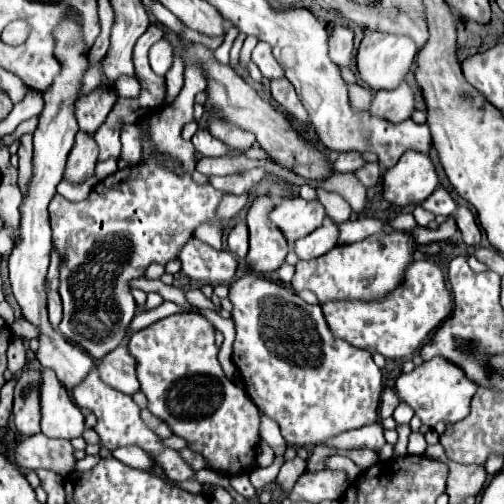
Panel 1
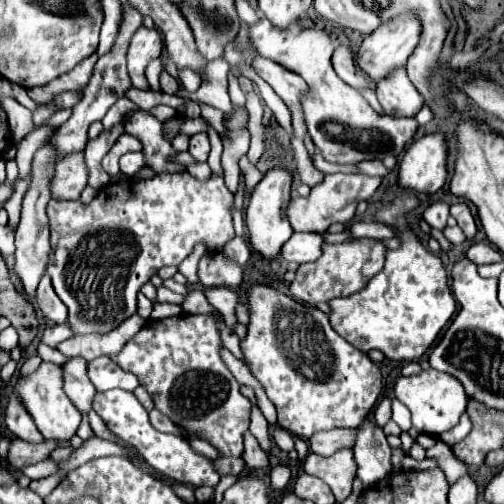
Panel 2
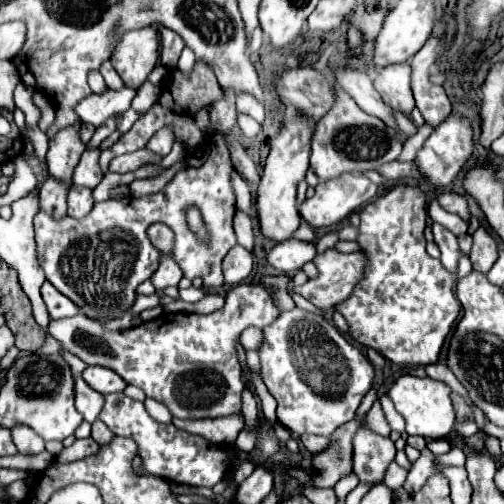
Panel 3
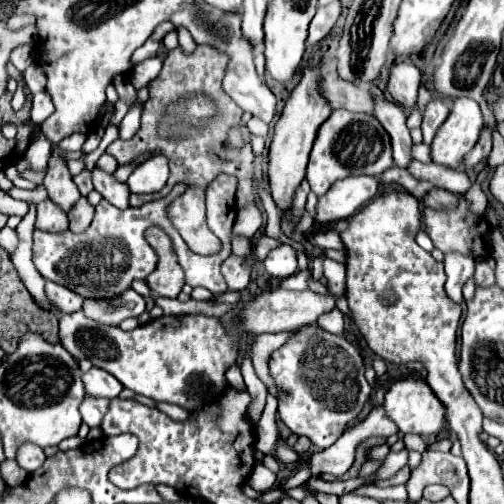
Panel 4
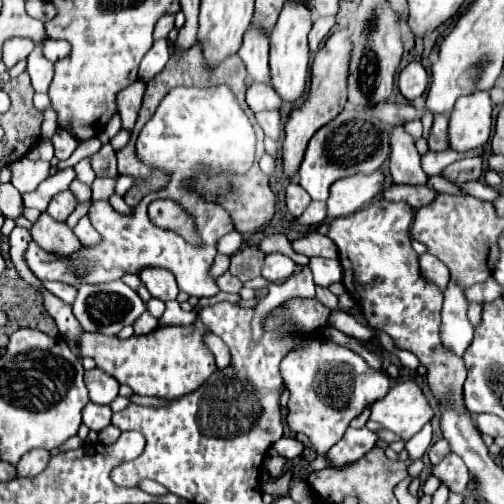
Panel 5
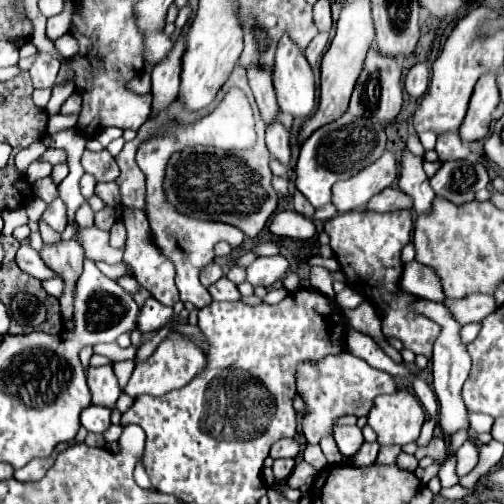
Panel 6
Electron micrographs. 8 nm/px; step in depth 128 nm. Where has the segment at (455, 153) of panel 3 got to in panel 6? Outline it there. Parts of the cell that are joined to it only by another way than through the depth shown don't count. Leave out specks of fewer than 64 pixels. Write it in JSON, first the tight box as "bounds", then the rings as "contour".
{"bounds":[460,74,500,144],"contour":[[[484,74],[472,94],[468,114],[464,118],[464,124],[460,126],[460,138],[470,144],[476,140],[486,138],[490,132],[492,112],[500,102],[500,92],[496,84],[496,74]]]}

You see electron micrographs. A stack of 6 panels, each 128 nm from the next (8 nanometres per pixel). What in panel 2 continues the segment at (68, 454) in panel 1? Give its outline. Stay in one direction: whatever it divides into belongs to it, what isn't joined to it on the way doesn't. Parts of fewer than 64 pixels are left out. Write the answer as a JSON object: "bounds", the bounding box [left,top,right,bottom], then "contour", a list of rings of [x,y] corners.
{"bounds":[8,436,56,470],"contour":[[[14,436],[10,438],[10,450],[8,450],[8,462],[12,468],[20,470],[28,464],[34,464],[34,462],[40,462],[40,460],[46,460],[48,454],[56,448],[56,442],[52,440],[44,440],[42,448],[36,448],[34,444],[24,444],[20,440],[16,440]]]}

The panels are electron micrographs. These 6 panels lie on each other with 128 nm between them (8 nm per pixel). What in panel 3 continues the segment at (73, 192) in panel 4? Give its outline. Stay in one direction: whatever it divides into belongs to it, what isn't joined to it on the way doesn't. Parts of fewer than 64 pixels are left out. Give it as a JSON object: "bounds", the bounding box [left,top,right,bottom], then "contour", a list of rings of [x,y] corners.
{"bounds":[46,124,84,186],"contour":[[[76,124],[76,128],[64,128],[56,140],[50,140],[46,154],[50,176],[66,186],[72,186],[72,172],[84,152],[84,144],[78,138],[78,128],[80,124]]]}

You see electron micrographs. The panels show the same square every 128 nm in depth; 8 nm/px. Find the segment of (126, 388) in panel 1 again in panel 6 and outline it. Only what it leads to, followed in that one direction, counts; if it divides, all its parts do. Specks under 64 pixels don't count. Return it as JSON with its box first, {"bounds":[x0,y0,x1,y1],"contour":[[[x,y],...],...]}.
{"bounds":[88,364,122,408],"contour":[[[112,364],[90,368],[88,370],[88,386],[92,392],[92,404],[114,408],[118,396],[122,394],[118,386],[118,378],[112,370]]]}

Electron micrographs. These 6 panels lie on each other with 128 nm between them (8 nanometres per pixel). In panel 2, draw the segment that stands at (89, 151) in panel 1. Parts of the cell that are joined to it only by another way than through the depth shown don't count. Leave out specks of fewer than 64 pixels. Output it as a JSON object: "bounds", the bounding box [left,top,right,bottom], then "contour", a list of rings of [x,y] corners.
{"bounds":[52,156,86,200],"contour":[[[66,156],[56,164],[56,172],[52,176],[52,198],[54,200],[78,200],[80,192],[86,186],[86,168],[84,156]]]}

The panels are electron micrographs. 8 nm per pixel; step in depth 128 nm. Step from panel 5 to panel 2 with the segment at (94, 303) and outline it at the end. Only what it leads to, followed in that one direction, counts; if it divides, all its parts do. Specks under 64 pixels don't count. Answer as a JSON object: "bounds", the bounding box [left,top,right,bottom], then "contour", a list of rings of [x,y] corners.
{"bounds":[154,288,184,304],"contour":[[[158,288],[158,294],[156,294],[156,300],[154,302],[174,302],[174,304],[180,304],[184,300],[184,296],[180,296],[180,294],[174,294],[172,290],[168,290],[168,288]]]}

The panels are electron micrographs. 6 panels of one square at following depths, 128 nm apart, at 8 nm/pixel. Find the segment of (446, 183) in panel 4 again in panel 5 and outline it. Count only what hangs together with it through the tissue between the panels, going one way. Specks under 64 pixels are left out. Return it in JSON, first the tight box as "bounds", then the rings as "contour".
{"bounds":[462,180,500,202],"contour":[[[478,180],[476,184],[464,184],[462,190],[466,190],[466,192],[468,192],[470,196],[474,196],[474,198],[488,200],[488,202],[494,202],[494,200],[500,198],[500,194],[498,194],[492,186],[488,186],[486,182],[482,182],[482,180]]]}

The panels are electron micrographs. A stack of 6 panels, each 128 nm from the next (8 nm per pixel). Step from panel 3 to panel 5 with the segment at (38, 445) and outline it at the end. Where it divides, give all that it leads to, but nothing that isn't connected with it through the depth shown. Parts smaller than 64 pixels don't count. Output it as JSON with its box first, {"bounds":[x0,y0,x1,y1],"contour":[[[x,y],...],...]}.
{"bounds":[16,450,50,478],"contour":[[[44,450],[28,452],[28,456],[24,456],[24,460],[20,460],[20,464],[16,466],[18,468],[18,478],[38,476],[40,472],[46,470],[48,462],[50,462],[50,452],[44,452]]]}

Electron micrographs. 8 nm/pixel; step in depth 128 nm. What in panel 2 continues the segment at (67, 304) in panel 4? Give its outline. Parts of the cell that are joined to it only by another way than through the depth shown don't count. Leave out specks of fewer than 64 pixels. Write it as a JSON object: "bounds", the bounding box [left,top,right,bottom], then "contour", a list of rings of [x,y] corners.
{"bounds":[36,274,68,324],"contour":[[[44,274],[40,284],[38,284],[38,290],[36,290],[36,302],[38,306],[42,308],[44,316],[48,320],[52,320],[54,324],[60,324],[60,322],[66,322],[68,320],[68,308],[64,306],[64,302],[56,296],[48,276]]]}

